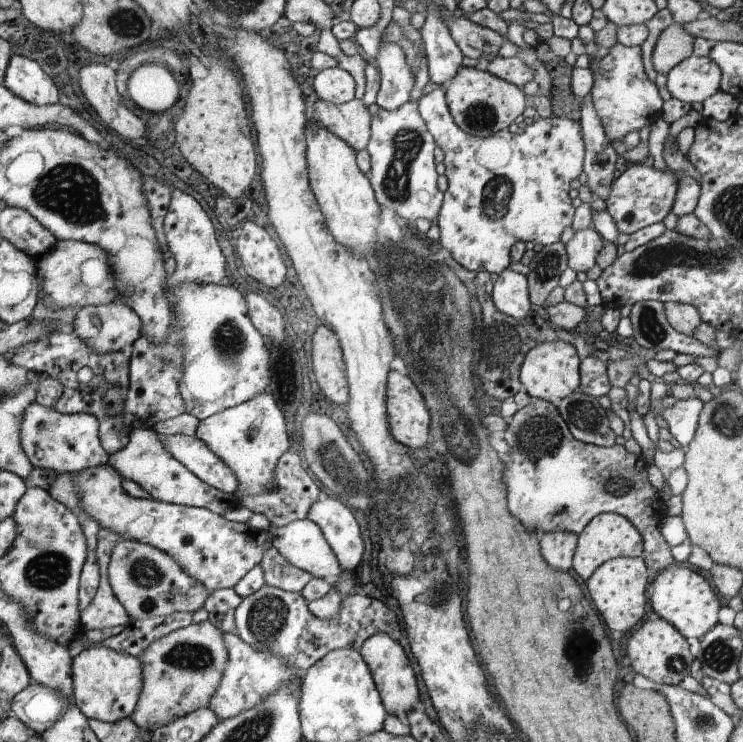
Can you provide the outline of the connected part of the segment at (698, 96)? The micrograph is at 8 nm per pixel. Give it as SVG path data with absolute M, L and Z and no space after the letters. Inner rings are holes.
M690 55L666 76L672 97L685 103L704 102L722 90L722 71L709 55Z

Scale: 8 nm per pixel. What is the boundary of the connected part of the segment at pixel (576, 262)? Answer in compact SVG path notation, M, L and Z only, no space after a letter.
M592 226L576 231L572 240L565 245L569 267L577 273L588 272L597 264L597 258L603 246L602 235Z

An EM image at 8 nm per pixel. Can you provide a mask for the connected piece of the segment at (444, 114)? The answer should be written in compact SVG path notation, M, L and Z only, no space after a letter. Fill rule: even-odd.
M445 87L422 95L418 100L419 113L426 123L435 143L444 151L445 175L448 189L443 194L438 226L440 244L454 256L454 260L472 274L496 272L500 274L511 264L511 249L520 241L531 240L548 246L560 242L560 234L568 228L574 216L570 204L570 182L582 174L584 142L580 122L568 117L550 115L525 126L522 134L499 130L490 137L468 134L455 121L447 105Z

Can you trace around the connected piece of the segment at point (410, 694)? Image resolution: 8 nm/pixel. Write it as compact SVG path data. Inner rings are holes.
M379 632L367 638L358 651L372 670L375 685L382 695L387 713L398 718L406 718L406 714L412 711L414 702L418 700L418 682L414 670L410 668L410 660L404 654L398 640L392 640L388 634Z

